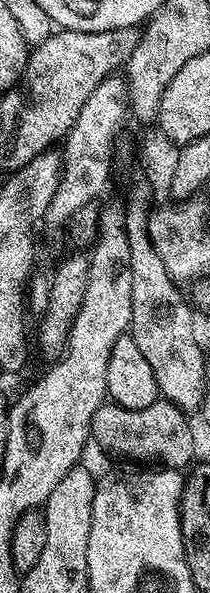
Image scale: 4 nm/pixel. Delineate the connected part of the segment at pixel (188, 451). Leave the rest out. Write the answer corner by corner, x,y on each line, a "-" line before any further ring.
159,399
142,410
124,409
112,401
104,403
93,414
90,422
91,440
106,452
136,461
148,461
150,465
159,465
166,469
184,469
190,461
193,462
194,440
189,416
180,407
175,406
170,400

